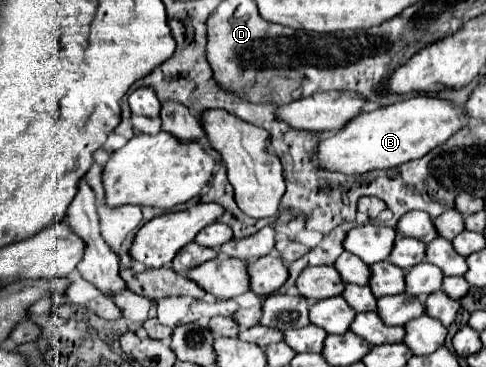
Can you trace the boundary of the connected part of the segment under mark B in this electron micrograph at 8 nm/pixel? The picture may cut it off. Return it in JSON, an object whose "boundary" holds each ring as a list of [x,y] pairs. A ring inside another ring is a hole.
{"boundary":[[[428,95],[410,97],[406,101],[386,105],[354,117],[336,135],[322,139],[318,143],[314,161],[320,167],[326,167],[330,171],[340,171],[346,175],[398,167],[402,163],[420,159],[434,147],[446,143],[454,133],[458,133],[464,127],[462,117],[466,117],[464,109],[450,99],[428,97]]]}

